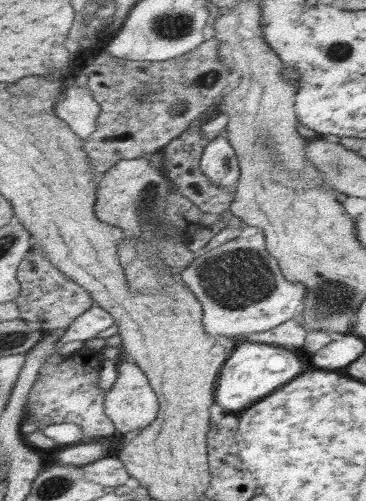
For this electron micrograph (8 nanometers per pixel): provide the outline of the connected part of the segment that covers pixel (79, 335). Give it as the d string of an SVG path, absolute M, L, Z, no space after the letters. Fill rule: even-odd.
M98 304L78 316L70 324L70 327L57 343L56 348L61 348L61 346L65 346L67 342L73 342L73 340L86 341L94 338L93 336L97 338L103 330L107 330L113 324L116 324L114 316Z

